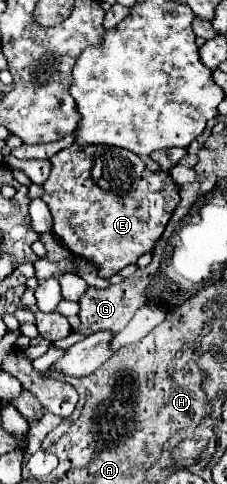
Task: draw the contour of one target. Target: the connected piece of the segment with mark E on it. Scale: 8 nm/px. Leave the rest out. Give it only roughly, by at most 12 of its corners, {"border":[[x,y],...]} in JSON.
{"border":[[106,144],[50,158],[54,234],[102,278],[150,252],[180,196]]}

